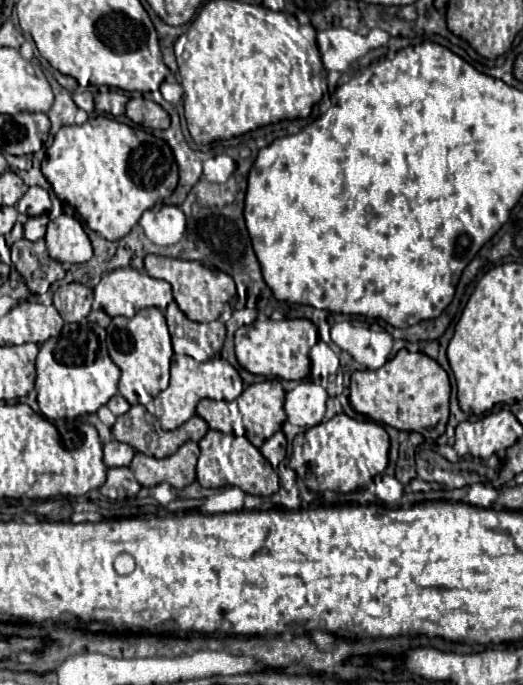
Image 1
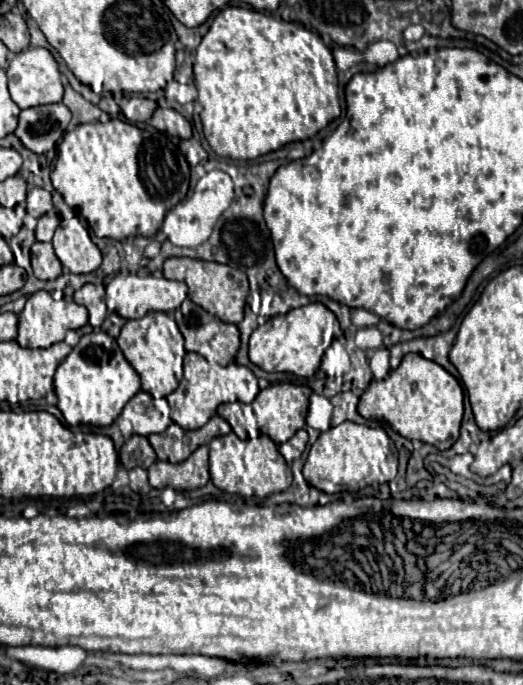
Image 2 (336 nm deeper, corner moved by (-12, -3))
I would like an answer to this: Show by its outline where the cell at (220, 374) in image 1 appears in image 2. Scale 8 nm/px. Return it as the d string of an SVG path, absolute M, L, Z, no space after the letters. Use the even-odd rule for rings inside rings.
M187 352L184 356L184 378L180 380L180 386L167 397L168 404L172 408L172 420L182 426L184 430L196 430L202 428L214 414L216 408L224 402L252 402L256 394L260 392L258 380L246 366L240 364L208 364L201 355L194 352Z

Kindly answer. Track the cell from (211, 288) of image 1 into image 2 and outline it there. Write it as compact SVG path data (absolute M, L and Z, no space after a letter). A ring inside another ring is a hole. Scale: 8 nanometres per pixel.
M168 258L164 262L164 276L168 280L178 280L188 286L188 298L202 306L212 316L222 322L238 324L244 318L244 304L248 298L248 278L244 272L218 262L194 260L194 258Z

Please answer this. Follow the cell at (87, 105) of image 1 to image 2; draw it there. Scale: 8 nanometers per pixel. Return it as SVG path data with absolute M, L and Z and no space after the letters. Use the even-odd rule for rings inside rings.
M110 95L103 96L98 106L101 110L107 112L111 118L117 118L120 116L120 108L114 98Z

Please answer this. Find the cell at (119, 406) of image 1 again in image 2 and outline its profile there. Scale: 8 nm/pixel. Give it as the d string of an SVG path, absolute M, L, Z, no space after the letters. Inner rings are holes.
M138 392L122 410L122 418L130 420L134 426L134 434L160 434L170 424L170 406L166 398L160 398L158 404L148 392Z

